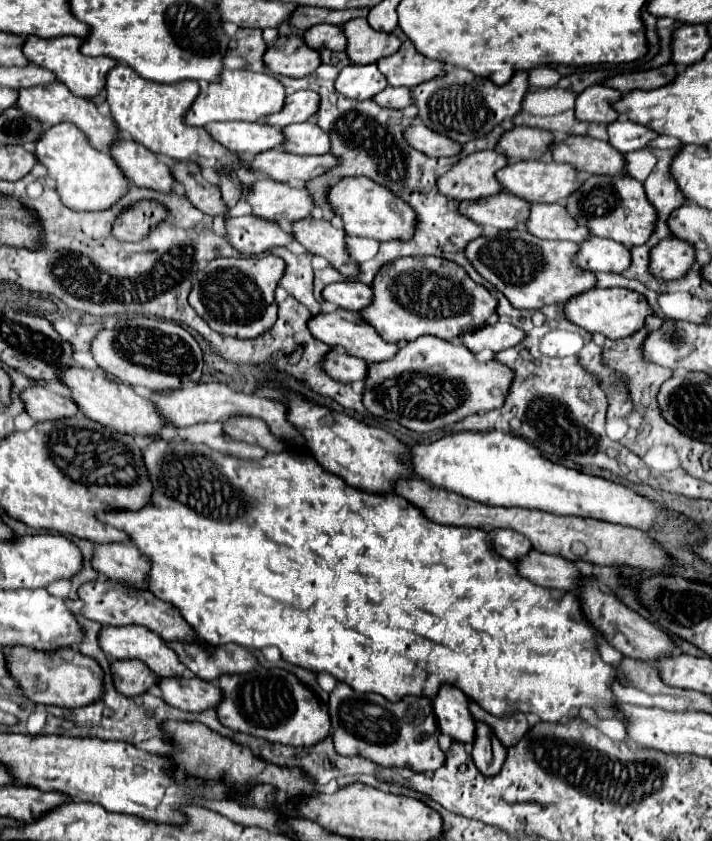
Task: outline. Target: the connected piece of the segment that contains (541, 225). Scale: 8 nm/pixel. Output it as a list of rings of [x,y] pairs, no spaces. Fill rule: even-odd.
[[[535,203],[529,211],[529,221],[525,223],[531,235],[539,239],[565,239],[573,243],[581,243],[589,237],[589,231],[567,215],[563,203]]]

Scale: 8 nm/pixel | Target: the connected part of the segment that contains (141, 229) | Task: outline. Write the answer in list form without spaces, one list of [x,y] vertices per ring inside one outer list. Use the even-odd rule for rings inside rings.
[[[137,201],[127,207],[111,227],[111,235],[119,241],[141,241],[169,215],[169,209],[157,201]]]

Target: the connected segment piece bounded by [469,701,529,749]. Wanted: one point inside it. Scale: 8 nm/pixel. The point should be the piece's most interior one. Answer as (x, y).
(509, 731)

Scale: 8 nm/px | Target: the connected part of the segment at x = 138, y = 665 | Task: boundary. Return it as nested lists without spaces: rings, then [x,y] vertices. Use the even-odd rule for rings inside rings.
[[[113,661],[111,671],[117,691],[125,697],[143,695],[149,687],[159,683],[159,677],[149,667],[143,667],[141,661]]]

